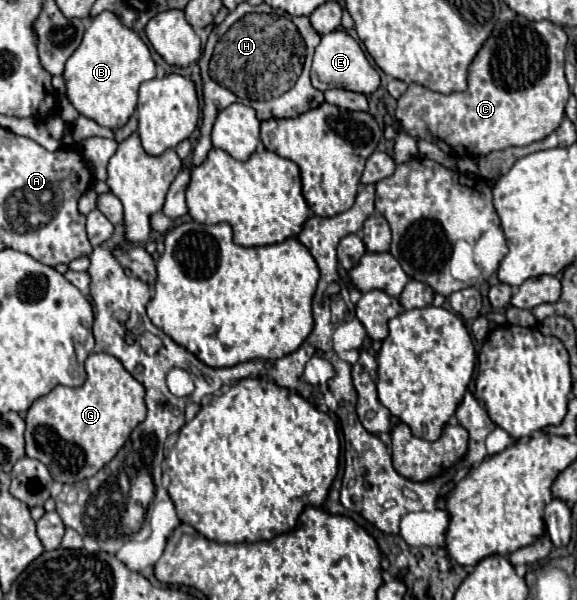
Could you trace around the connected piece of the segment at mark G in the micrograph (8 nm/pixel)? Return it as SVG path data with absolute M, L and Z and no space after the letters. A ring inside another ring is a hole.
M89 354L85 360L87 380L79 388L67 388L57 386L51 394L39 398L27 412L27 430L25 430L25 452L27 456L43 462L53 480L63 484L77 484L83 482L95 472L99 472L103 466L107 466L113 456L119 452L119 448L129 440L129 434L135 430L137 424L145 420L147 406L145 406L145 388L139 384L125 368L123 364L111 356L111 354Z

